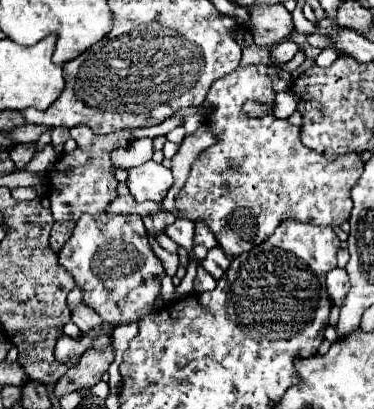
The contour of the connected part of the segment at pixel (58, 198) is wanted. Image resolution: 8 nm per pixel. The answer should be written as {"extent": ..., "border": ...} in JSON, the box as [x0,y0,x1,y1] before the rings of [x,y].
{"extent":[49,126,131,252],"border":[[[75,126],[70,128],[70,135],[79,148],[71,154],[63,154],[55,168],[49,172],[49,200],[51,200],[51,212],[55,218],[53,230],[51,230],[51,248],[59,252],[63,244],[69,240],[77,220],[83,214],[101,214],[105,212],[107,204],[117,196],[117,180],[113,178],[115,166],[111,164],[111,150],[119,146],[127,146],[131,142],[131,130],[119,130],[107,136],[97,136],[87,126]]]}

